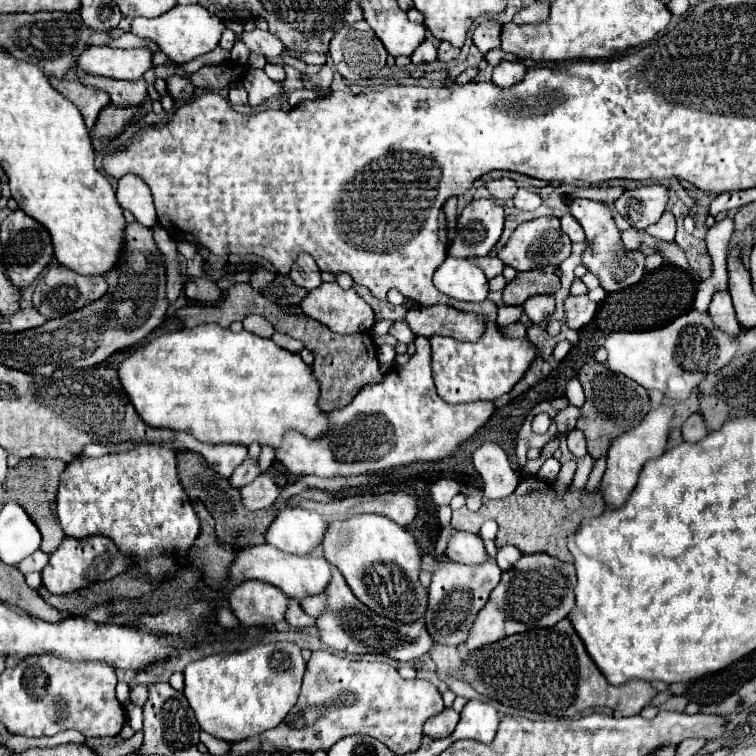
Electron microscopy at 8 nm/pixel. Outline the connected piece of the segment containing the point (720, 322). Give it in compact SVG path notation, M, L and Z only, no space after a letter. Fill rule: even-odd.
M728 291L716 293L712 297L708 315L712 317L712 323L718 329L726 331L726 335L738 335L742 331L742 327L738 325L738 319L736 319L736 313L734 313L734 307L732 307L732 299L730 299Z

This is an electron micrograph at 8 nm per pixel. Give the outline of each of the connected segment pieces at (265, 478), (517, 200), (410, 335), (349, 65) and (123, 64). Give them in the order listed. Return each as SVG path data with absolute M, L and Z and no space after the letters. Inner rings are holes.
M262 473L258 479L252 481L250 487L242 489L242 499L244 499L244 505L252 511L266 509L278 499L278 487L270 475Z
M520 187L520 189L516 191L516 195L514 195L512 201L514 201L514 207L516 207L516 209L522 209L522 211L534 211L534 209L540 205L540 195L530 193L528 189Z
M396 321L396 323L392 325L390 333L392 333L400 343L406 343L406 345L410 345L410 343L416 341L416 335L414 335L414 331L410 331L410 325L408 325L406 321Z
M364 19L334 35L330 55L338 73L350 81L372 77L386 65L386 49Z
M108 45L90 47L78 59L78 71L110 79L136 81L152 67L150 49L116 49Z

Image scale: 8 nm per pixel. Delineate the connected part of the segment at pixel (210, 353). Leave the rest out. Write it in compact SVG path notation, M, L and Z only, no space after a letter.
M216 323L170 331L130 353L122 363L118 363L116 373L130 403L146 425L186 431L202 443L250 445L256 441L276 449L282 435L290 429L296 429L310 439L324 435L328 429L326 415L316 405L318 383L312 369L304 365L298 353L290 353L278 347L272 339L262 339L248 331L232 333Z

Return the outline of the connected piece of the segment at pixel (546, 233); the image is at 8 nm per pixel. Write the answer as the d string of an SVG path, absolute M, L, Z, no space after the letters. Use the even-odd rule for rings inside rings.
M540 217L540 219L518 225L512 237L508 239L506 247L498 251L498 257L504 261L504 265L514 267L516 271L530 271L546 265L560 265L568 255L570 255L570 239L560 229L558 217Z

